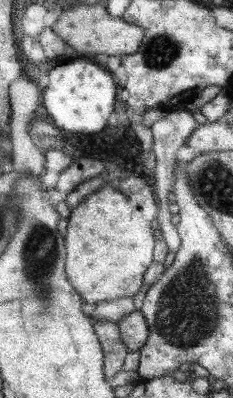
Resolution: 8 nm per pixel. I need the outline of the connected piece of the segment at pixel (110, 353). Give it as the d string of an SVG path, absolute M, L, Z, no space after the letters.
M97 322L97 337L104 350L104 376L114 378L123 371L123 362L129 349L120 336L117 322Z

